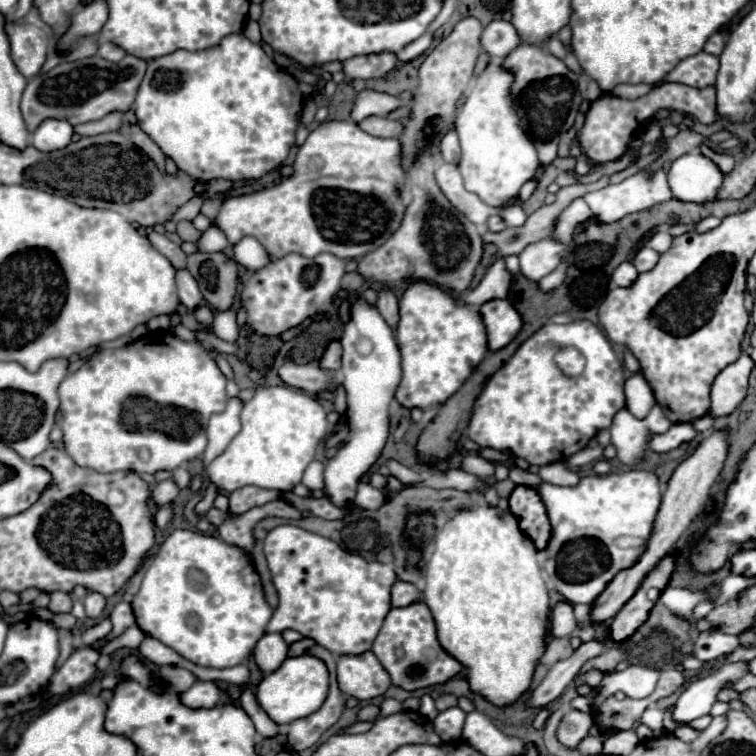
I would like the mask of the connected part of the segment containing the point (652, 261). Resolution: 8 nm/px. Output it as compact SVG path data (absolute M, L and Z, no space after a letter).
M642 247L638 253L636 253L636 257L634 257L634 267L640 271L640 273L644 273L644 271L650 271L650 269L654 269L656 267L656 263L658 263L658 259L660 259L660 253L658 251L654 251L654 249L650 249L650 247Z

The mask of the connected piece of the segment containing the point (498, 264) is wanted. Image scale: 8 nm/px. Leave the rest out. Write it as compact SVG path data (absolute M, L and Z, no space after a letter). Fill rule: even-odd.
M498 257L490 265L482 283L476 289L472 289L472 293L468 293L462 299L462 303L472 305L472 307L480 307L482 303L492 301L492 299L506 299L508 291L510 291L510 285L512 285L512 277L504 267L504 259Z

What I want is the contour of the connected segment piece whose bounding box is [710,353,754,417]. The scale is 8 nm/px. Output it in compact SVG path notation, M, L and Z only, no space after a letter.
M742 353L740 359L732 365L728 365L712 385L712 407L710 415L712 417L724 417L730 415L746 397L746 387L748 387L748 377L754 367L754 361Z

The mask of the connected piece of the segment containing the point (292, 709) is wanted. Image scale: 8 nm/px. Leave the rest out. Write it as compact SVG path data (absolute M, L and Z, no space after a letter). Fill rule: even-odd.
M304 653L300 657L288 657L278 671L264 675L264 679L258 685L256 699L258 699L260 707L278 725L288 725L294 719L308 717L310 713L318 711L328 695L328 685L330 685L330 673L328 673L326 663L314 655Z

